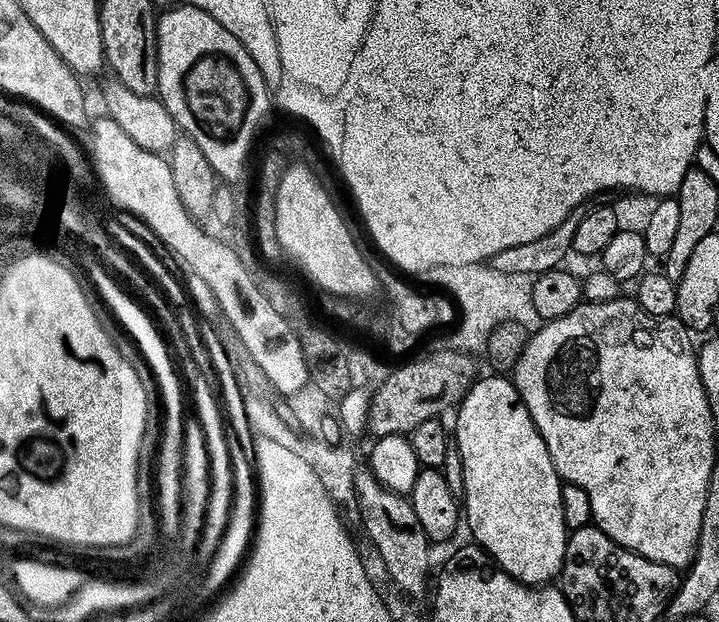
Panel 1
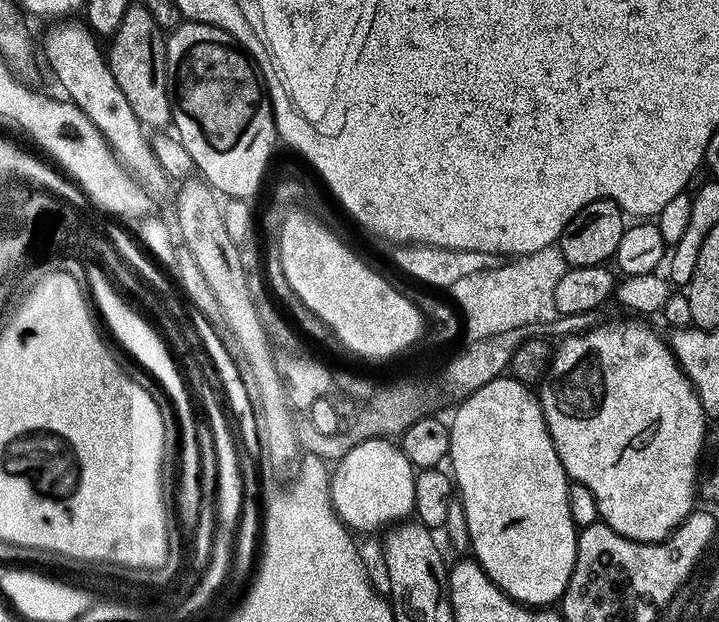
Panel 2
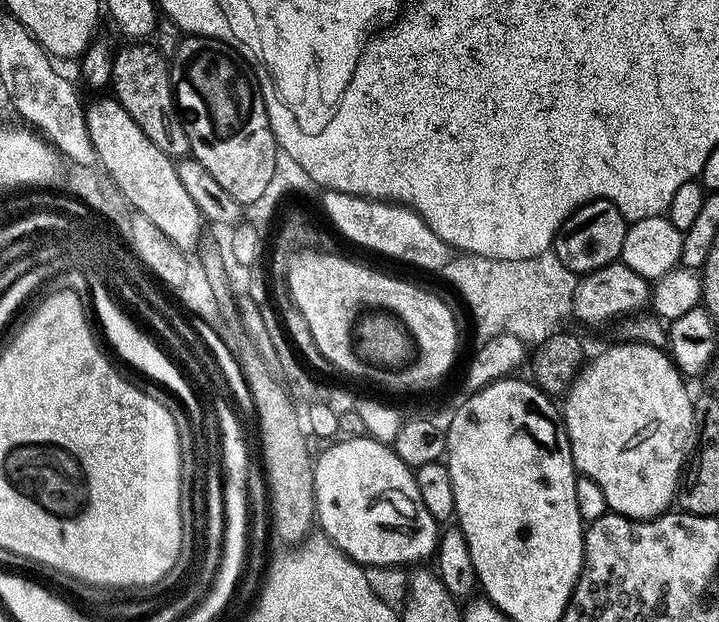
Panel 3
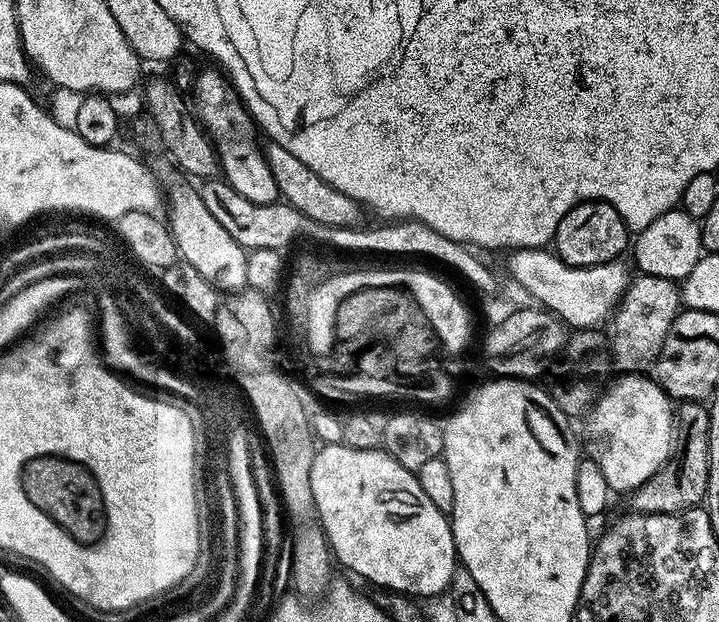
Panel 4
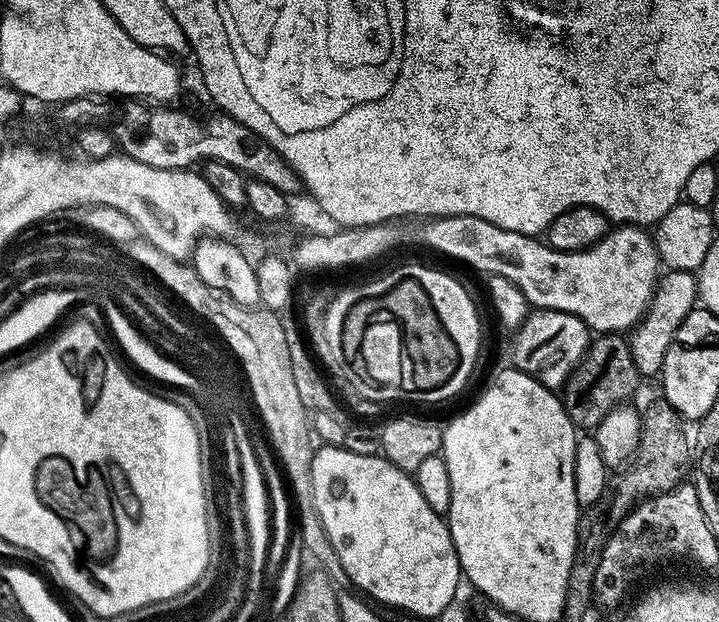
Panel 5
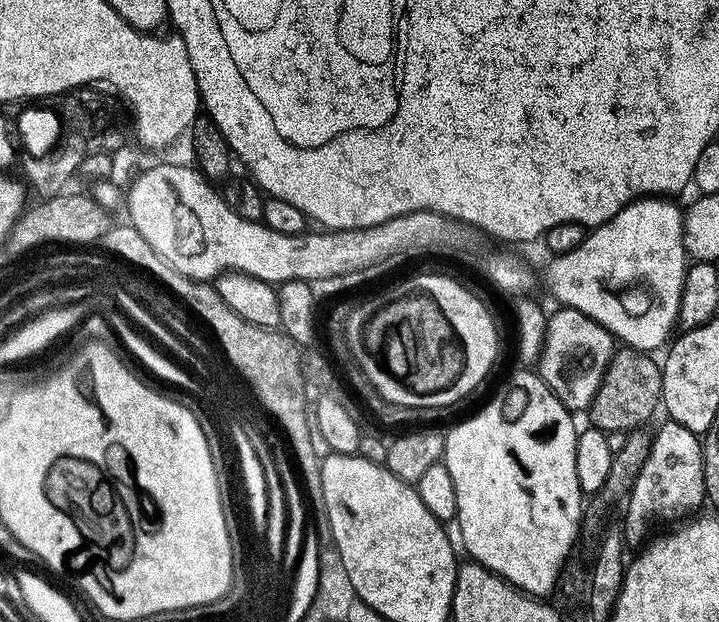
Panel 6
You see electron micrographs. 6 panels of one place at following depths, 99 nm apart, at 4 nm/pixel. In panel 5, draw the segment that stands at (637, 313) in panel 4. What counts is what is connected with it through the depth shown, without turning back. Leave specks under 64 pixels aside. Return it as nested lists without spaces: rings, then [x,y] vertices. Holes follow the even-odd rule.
[[[668,270],[661,275],[656,290],[652,293],[652,303],[644,313],[644,319],[630,332],[632,357],[641,377],[659,377],[662,362],[666,358],[666,350],[670,350],[670,342],[674,342],[674,334],[678,334],[678,326],[682,326],[686,316],[697,307],[697,304],[696,276],[691,271]]]

